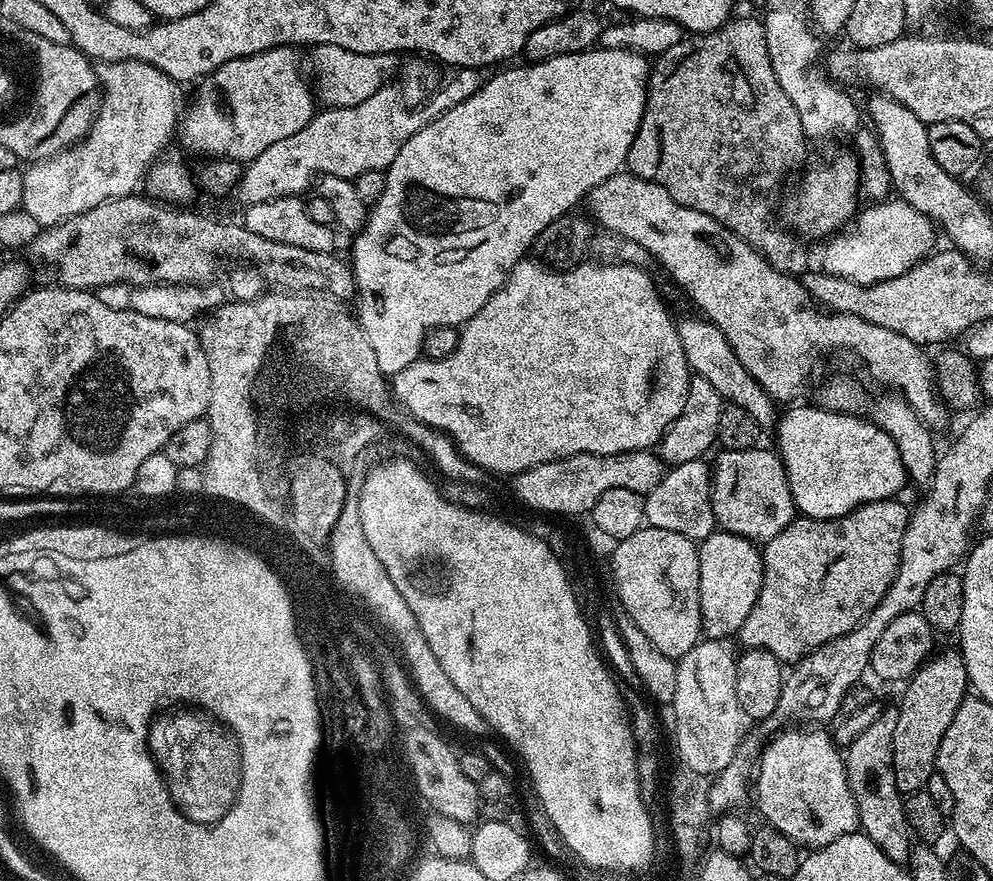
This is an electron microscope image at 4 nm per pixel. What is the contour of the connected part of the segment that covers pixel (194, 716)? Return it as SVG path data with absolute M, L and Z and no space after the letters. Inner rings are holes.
M200 710L161 713L148 730L148 748L164 775L172 800L188 820L211 826L232 808L240 789L240 747L221 721Z

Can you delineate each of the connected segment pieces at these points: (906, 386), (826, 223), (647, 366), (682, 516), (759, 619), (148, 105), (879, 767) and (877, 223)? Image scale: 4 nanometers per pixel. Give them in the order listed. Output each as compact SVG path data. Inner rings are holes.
M621 170L606 178L606 182L591 188L586 197L587 204L591 219L599 227L601 224L611 235L638 242L653 261L657 260L676 279L677 286L704 311L701 313L718 326L722 334L726 334L726 342L730 342L730 350L738 354L738 362L750 370L758 386L762 386L773 400L792 400L807 386L820 352L853 352L864 363L869 378L903 396L921 421L933 422L946 412L930 379L930 356L928 360L924 353L927 351L921 345L910 342L910 338L902 338L902 334L894 334L894 330L886 330L886 326L874 326L874 322L866 322L854 314L821 310L812 303L808 291L797 277L774 270L758 249L750 247L714 218L682 206L662 186Z
M852 155L840 156L829 164L816 164L813 168L807 168L803 169L804 177L796 188L796 197L788 206L786 222L797 237L823 241L839 233L857 215L856 195L859 197L862 192L860 166Z
M536 258L517 260L512 265L512 273L506 278L504 285L488 299L482 310L478 310L478 314L474 314L474 318L470 318L467 324L459 329L460 341L454 354L450 354L450 358L421 358L410 362L406 370L391 377L391 393L404 404L416 422L429 424L429 429L446 433L465 459L489 474L501 472L502 475L512 478L516 473L525 472L539 464L565 460L568 456L583 452L618 454L643 448L655 449L674 418L682 414L682 406L686 406L690 369L686 354L682 350L682 342L678 338L677 321L672 320L671 314L664 309L664 300L656 293L655 282L644 273L645 269L641 265L595 263L585 262L565 272L558 272L555 268L541 264Z
M703 459L671 465L662 482L644 497L644 518L647 527L674 530L694 541L705 540L718 525L712 509L712 470Z
M900 498L863 504L861 508L855 508L854 511L848 512L845 516L839 516L833 520L815 520L809 516L797 515L796 519L790 522L790 526L786 526L786 530L782 530L782 534L778 534L778 538L770 538L768 543L763 545L764 577L762 578L762 590L758 594L758 602L754 602L754 610L750 610L750 618L746 618L746 622L742 622L740 627L738 640L744 643L743 647L745 649L761 648L770 654L774 654L774 658L778 658L781 662L788 662L788 660L799 662L808 653L814 652L824 644L829 644L834 638L845 636L847 632L854 630L872 613L874 606L878 606L878 602L882 602L886 590L890 590L890 582L894 582L894 574L900 565L902 538L908 529L909 515L910 508L907 508L900 501Z
M137 60L105 63L99 69L98 84L102 89L100 110L87 136L64 152L23 169L23 208L41 226L61 224L102 202L133 195L177 131L178 85L162 70Z
M888 706L878 714L862 734L858 734L843 753L844 772L858 810L859 831L886 854L886 858L897 862L907 861L914 847L914 837L906 822L904 796L898 790L894 778L894 730L898 727L898 707Z
M885 198L868 207L872 208L865 212L863 209L846 230L833 235L823 245L823 271L855 284L877 284L898 278L898 274L906 274L906 270L933 251L934 225L927 216L914 210L914 206L899 198Z

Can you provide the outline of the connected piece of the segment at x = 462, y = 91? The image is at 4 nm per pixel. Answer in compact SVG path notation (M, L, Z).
M457 68L449 73L445 80L443 77L439 81L436 91L431 93L419 107L409 106L399 87L385 86L374 94L370 94L370 98L366 102L358 102L358 106L324 108L317 111L310 123L302 130L298 130L298 134L290 134L290 138L282 138L282 142L274 142L274 146L262 150L262 154L258 154L258 158L247 161L238 185L241 205L261 204L287 196L303 197L309 191L307 188L311 189L317 183L318 178L324 176L336 175L338 178L355 181L356 176L366 170L384 172L390 166L390 162L394 162L398 150L402 150L402 146L406 146L409 138L422 125L446 114L446 110L458 106L458 102L466 102L466 98L473 96L483 86L486 79L485 73L478 68Z

